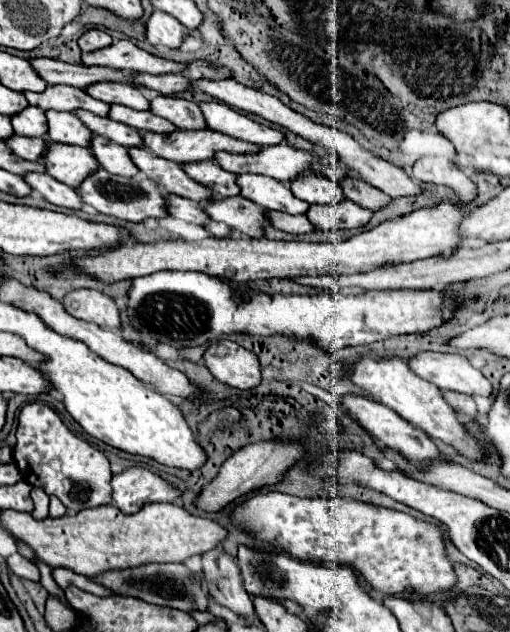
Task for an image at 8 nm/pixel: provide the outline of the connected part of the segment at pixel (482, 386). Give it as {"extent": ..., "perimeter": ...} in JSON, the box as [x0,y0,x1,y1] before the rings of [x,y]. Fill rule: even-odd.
{"extent":[409,353,493,397],"perimeter":[[[419,353],[409,359],[409,369],[421,375],[425,381],[435,383],[443,391],[457,391],[465,395],[491,397],[493,387],[481,371],[473,369],[471,363],[457,353]]]}

